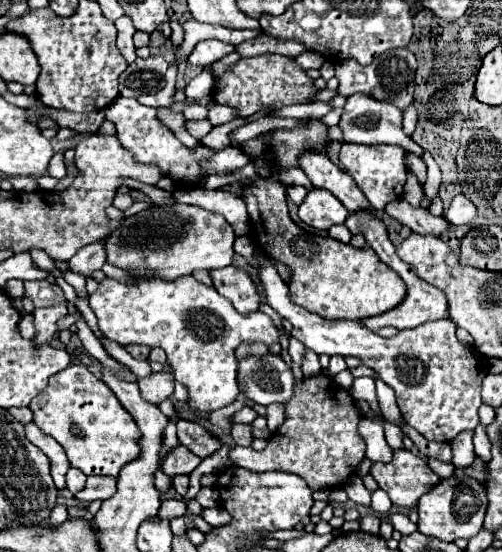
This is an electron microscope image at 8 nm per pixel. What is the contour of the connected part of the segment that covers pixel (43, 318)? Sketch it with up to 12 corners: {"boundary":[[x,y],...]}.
{"boundary":[[65,305],[35,309],[35,345],[49,345]]}

